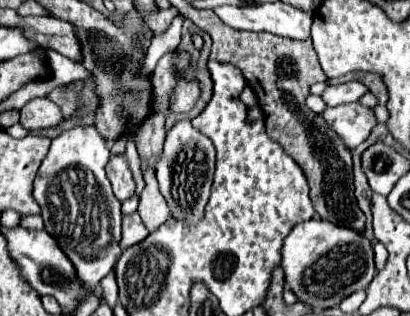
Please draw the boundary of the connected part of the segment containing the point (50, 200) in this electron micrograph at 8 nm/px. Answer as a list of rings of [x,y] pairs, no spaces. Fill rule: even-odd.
[[[76,126],[64,130],[52,140],[50,152],[38,168],[34,180],[34,198],[42,208],[44,228],[54,236],[60,248],[70,256],[82,282],[94,290],[100,280],[114,268],[120,256],[120,202],[112,194],[112,186],[106,178],[106,164],[110,150],[106,140],[94,126]],[[88,210],[92,210],[88,214]]]

